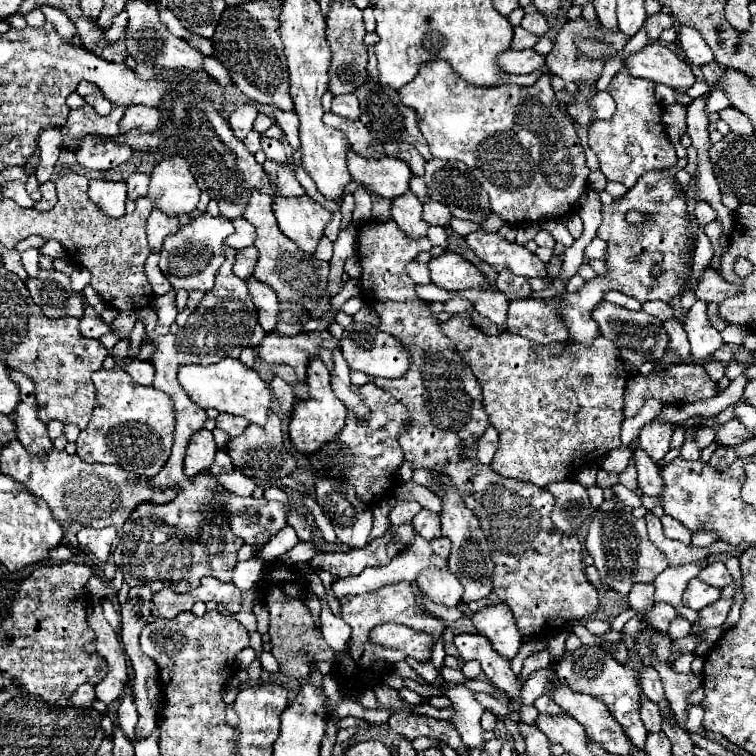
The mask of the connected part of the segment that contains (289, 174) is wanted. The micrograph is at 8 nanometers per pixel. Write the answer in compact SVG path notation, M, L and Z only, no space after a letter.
M267 160L263 164L265 172L271 178L271 186L275 188L273 198L291 198L291 196L303 196L305 188L297 182L291 164L275 164L271 160Z

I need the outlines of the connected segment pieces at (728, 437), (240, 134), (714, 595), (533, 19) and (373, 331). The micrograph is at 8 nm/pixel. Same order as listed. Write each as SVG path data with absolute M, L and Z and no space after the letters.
M699 416L699 422L701 422L701 426L713 428L717 432L715 440L719 444L723 444L723 446L737 446L737 444L741 444L741 442L745 442L749 438L745 426L737 418L731 418L725 424L719 424L715 416L709 416L709 418Z
M245 102L233 110L233 114L229 116L229 126L239 140L245 140L245 136L251 132L253 120L257 118L257 114L259 114L259 110L249 102Z
M693 578L683 592L683 604L693 610L703 610L705 606L713 604L719 596L721 596L719 588L703 584L699 578Z
M535 12L535 14L525 14L525 16L523 16L521 26L523 26L525 30L529 30L529 32L537 34L537 36L543 36L543 34L549 30L547 20L545 20L545 18L543 18L543 14L539 14L539 12Z
M351 322L343 330L341 338L341 354L347 360L351 370L359 370L371 378L401 378L411 368L411 352L409 348L397 340L395 336L361 322Z

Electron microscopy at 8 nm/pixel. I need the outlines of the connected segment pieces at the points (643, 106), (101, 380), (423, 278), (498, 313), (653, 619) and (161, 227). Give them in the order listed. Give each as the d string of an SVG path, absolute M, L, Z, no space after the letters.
M621 68L609 86L609 94L617 102L613 118L595 120L589 130L589 146L599 158L601 172L605 174L607 180L621 182L627 188L635 186L635 182L649 170L665 170L677 164L677 154L661 122L663 106L655 100L653 88L653 82L635 78Z
M123 368L97 370L93 374L97 406L85 430L77 438L77 456L91 464L117 464L135 476L153 476L167 462L173 446L175 412L165 392L139 386Z
M411 264L409 268L407 268L407 272L411 274L411 280L415 282L415 284L431 284L431 278L429 278L429 270L427 270L427 266L425 264Z
M467 290L467 292L459 292L459 296L473 302L475 310L481 316L495 322L501 330L507 330L505 316L507 316L509 300L505 298L503 292L497 292L497 290L483 290L483 292L481 290Z
M659 602L659 604L653 606L651 614L647 614L647 620L649 620L649 624L651 624L653 628L657 628L659 632L667 632L669 622L671 622L675 616L677 616L677 610L675 610L671 604Z
M153 208L153 212L147 218L147 240L151 252L161 252L163 238L169 234L175 234L179 230L179 218L167 216L159 208Z

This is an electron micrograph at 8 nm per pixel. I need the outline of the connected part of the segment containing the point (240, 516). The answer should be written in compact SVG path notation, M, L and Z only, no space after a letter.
M223 494L221 502L225 506L225 514L229 514L231 530L245 544L253 544L253 538L275 534L287 524L285 504L281 502L243 498L237 494Z

